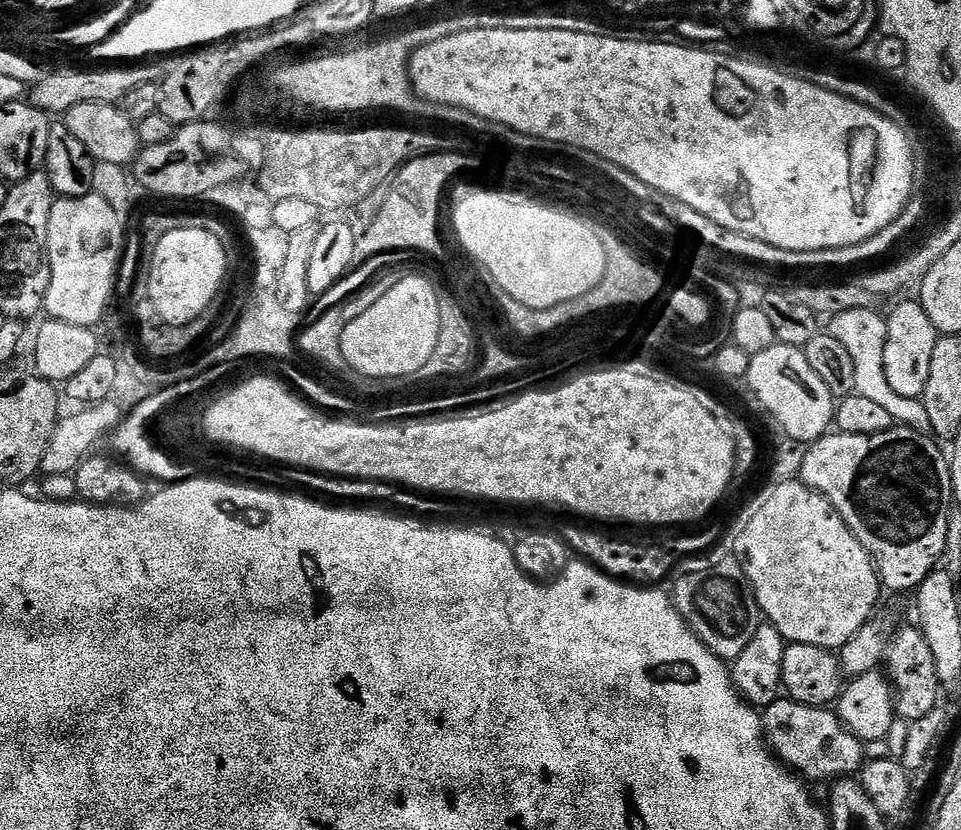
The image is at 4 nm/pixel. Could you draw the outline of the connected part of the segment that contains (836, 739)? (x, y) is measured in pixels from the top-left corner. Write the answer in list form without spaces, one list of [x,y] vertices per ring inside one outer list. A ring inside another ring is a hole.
[[[781,698],[775,700],[769,708],[763,709],[762,723],[766,743],[776,759],[805,781],[835,782],[841,778],[852,778],[866,763],[865,741],[859,740],[840,721],[839,715],[831,707],[811,708],[805,704]]]

